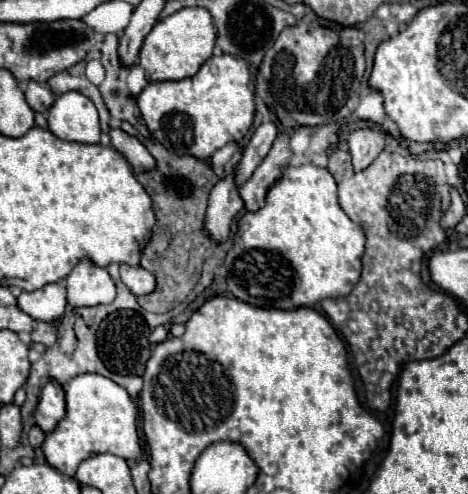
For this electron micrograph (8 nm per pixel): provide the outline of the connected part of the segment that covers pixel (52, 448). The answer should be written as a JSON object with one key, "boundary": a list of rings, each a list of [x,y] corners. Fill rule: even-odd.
{"boundary":[[[81,374],[67,384],[65,401],[65,418],[43,442],[43,454],[53,468],[73,476],[79,462],[93,454],[109,452],[125,460],[137,460],[141,456],[143,450],[137,434],[137,408],[125,388],[101,374]]]}

